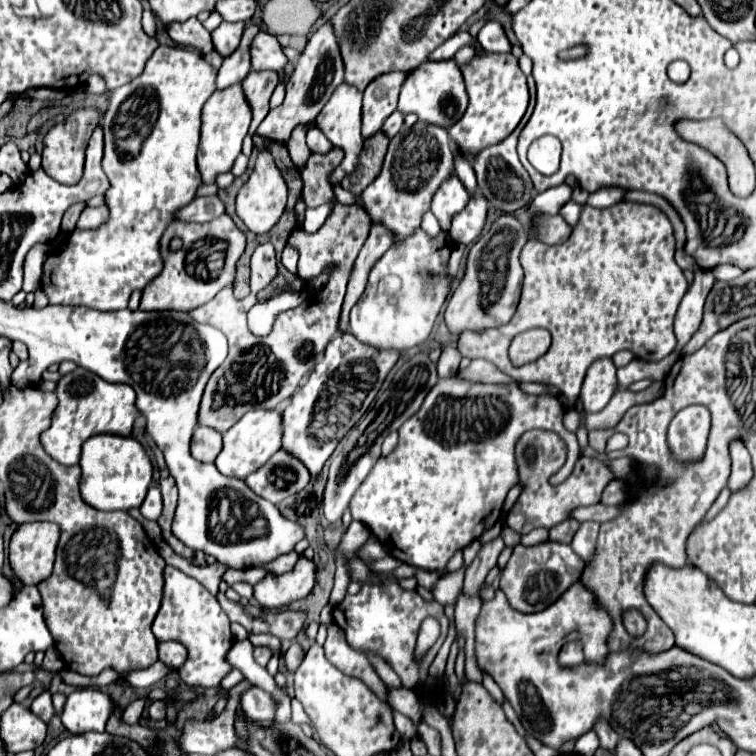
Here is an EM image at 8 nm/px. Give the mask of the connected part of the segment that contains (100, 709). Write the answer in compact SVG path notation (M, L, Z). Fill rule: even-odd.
M79 689L67 697L61 711L61 723L73 735L87 731L103 733L111 711L113 701L107 693L99 689Z

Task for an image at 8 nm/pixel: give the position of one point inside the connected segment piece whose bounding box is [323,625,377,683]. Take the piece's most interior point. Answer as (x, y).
(337, 650)

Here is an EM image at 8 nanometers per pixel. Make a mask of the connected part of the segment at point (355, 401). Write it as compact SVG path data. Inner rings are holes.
M339 333L329 341L325 357L315 365L307 383L291 397L291 403L283 411L283 451L299 459L311 477L319 475L325 461L335 451L337 443L349 433L349 429L363 417L375 399L381 383L391 367L397 363L399 353L387 349L373 349L361 345L353 335Z

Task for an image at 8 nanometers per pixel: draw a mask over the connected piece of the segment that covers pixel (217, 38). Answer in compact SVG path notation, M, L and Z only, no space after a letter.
M239 21L239 23L221 23L211 35L213 35L213 45L215 49L227 57L229 53L233 53L241 41L241 35L243 35L243 29L245 29L245 21Z

